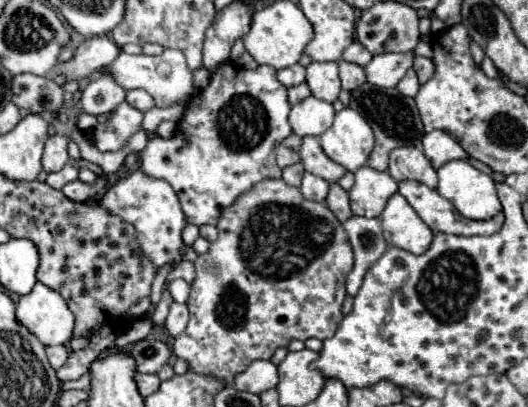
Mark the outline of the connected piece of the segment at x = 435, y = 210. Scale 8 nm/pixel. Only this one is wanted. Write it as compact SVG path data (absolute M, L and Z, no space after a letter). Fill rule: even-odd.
M404 180L398 184L400 194L408 200L408 204L416 210L416 214L428 224L432 232L446 232L458 236L474 236L474 234L494 234L504 224L504 214L496 214L490 220L468 220L464 218L450 200L440 196L436 190L428 188L426 184L416 184Z

